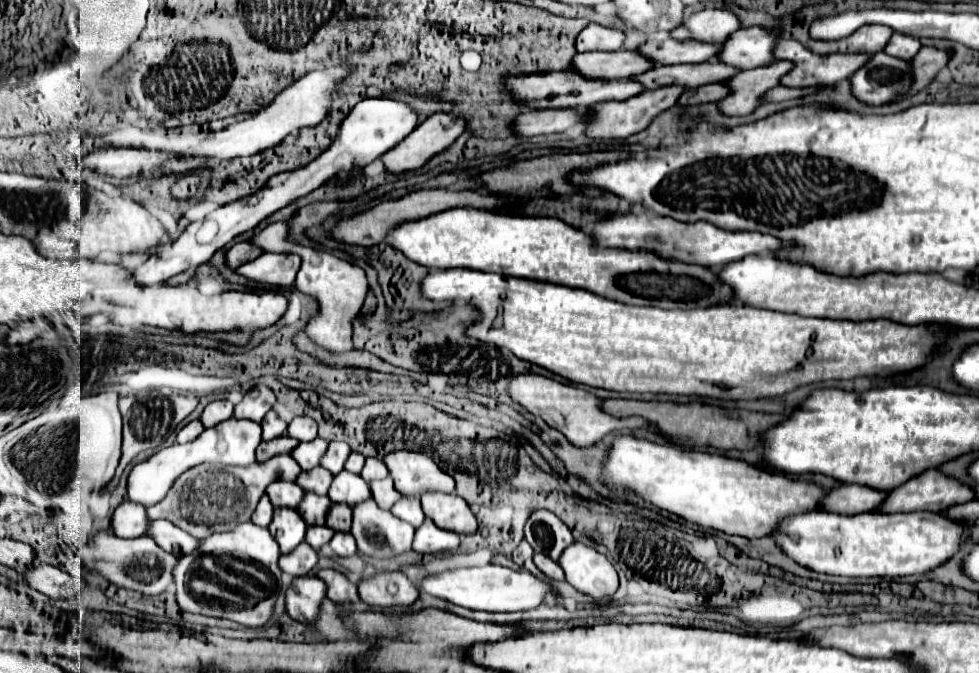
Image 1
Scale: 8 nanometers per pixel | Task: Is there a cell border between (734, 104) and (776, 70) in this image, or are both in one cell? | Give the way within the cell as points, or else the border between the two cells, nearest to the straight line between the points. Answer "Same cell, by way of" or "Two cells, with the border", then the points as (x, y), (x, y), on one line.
Same cell, by way of (749, 79)

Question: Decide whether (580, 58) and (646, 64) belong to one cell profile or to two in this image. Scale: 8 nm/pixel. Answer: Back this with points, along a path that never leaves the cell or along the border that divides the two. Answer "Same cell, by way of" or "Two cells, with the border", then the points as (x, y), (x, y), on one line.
Same cell, by way of (631, 66)

